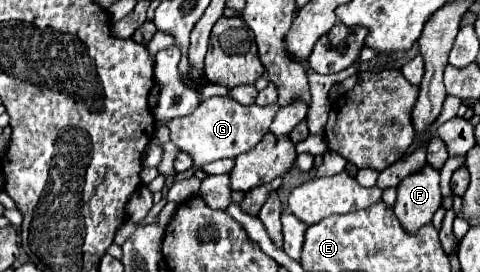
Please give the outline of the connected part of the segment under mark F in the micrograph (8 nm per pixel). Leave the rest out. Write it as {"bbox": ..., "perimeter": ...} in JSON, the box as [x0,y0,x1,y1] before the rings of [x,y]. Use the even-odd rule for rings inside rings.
{"bbox":[394,165,442,233],"perimeter":[[[424,165],[420,171],[404,177],[398,183],[398,199],[394,205],[394,213],[400,219],[400,225],[404,227],[404,231],[416,233],[416,229],[430,223],[434,211],[440,207],[440,199],[442,199],[442,195],[440,195],[440,171],[438,169]]]}

